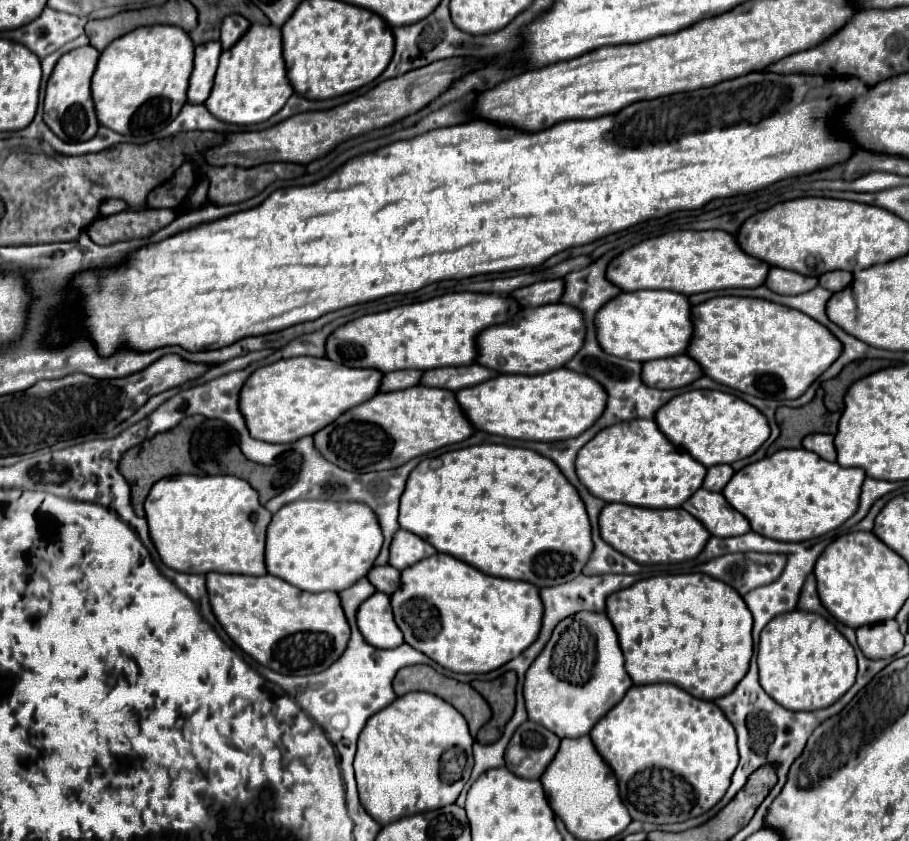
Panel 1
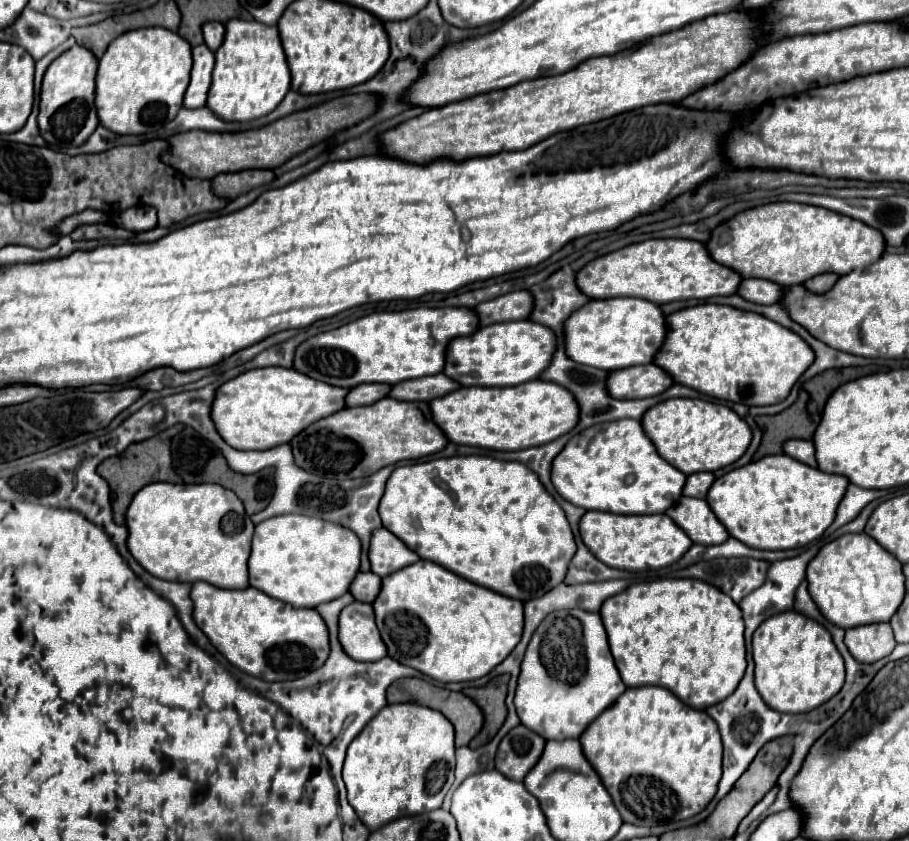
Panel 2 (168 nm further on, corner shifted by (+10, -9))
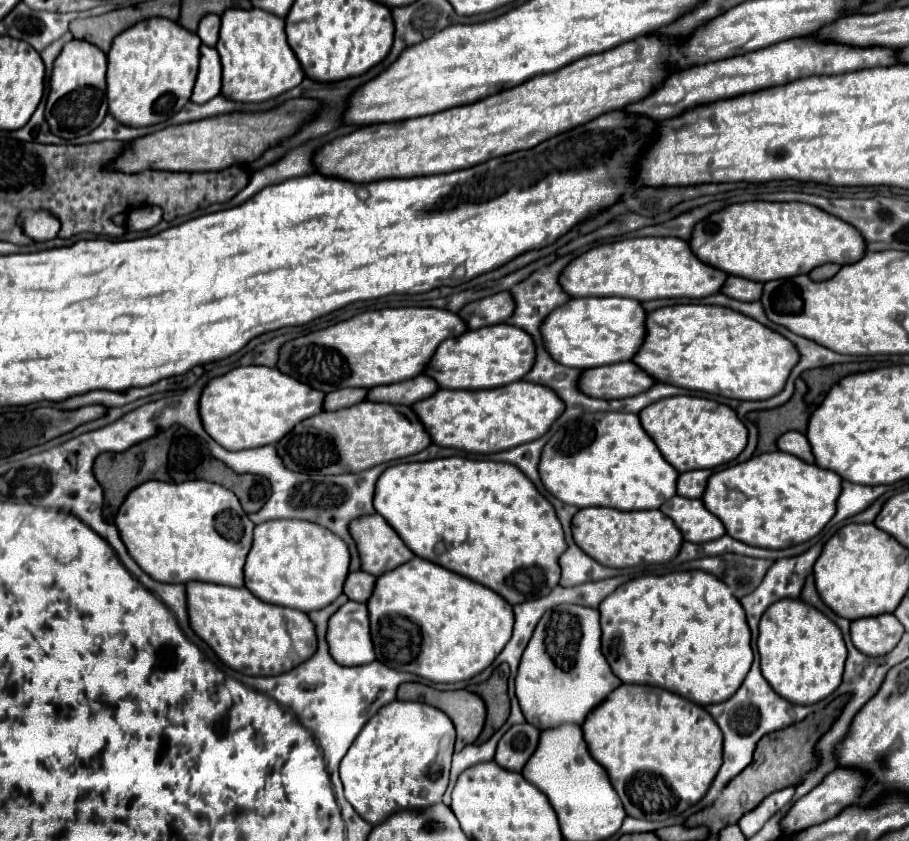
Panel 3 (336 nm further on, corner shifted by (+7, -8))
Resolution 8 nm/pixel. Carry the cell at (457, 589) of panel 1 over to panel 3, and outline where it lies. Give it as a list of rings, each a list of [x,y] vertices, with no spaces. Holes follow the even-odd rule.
[[[420,557],[376,579],[376,589],[368,599],[368,611],[376,659],[396,671],[408,671],[434,683],[458,683],[482,673],[506,647],[514,623],[512,605],[500,599],[496,591]]]

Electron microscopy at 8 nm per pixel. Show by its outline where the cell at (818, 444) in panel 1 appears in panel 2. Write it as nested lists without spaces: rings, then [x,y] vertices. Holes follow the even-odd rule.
[[[787,440],[783,444],[783,452],[803,464],[809,464],[809,466],[817,466],[817,460],[815,460],[815,448],[813,448],[813,442],[811,440]]]

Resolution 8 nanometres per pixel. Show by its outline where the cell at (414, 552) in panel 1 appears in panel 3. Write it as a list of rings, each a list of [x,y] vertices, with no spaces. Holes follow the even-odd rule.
[[[378,513],[352,521],[350,533],[358,545],[362,571],[372,573],[374,577],[416,557]]]

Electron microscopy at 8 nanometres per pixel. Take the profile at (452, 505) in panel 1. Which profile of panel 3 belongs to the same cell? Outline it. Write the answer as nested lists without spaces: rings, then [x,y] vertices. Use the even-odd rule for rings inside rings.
[[[446,457],[392,465],[376,483],[374,509],[402,537],[414,555],[496,591],[512,605],[544,597],[560,581],[558,559],[568,549],[562,523],[552,503],[540,495],[532,481],[510,463]]]

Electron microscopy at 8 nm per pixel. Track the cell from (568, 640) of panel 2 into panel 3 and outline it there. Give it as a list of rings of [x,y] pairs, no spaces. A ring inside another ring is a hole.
[[[558,605],[540,619],[522,655],[520,669],[516,675],[516,697],[528,723],[538,727],[540,731],[560,727],[566,723],[582,725],[586,715],[592,709],[596,709],[616,687],[622,685],[622,681],[616,679],[616,675],[612,675],[612,669],[608,667],[608,661],[602,653],[600,635],[602,631],[600,631],[598,609],[590,609],[582,605]]]

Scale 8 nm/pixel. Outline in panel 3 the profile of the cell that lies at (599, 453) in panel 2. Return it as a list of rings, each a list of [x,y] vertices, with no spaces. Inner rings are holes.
[[[584,413],[576,421],[562,425],[546,443],[540,457],[540,477],[544,487],[568,505],[584,507],[612,507],[620,511],[636,509],[660,509],[662,503],[676,495],[678,471],[660,455],[660,449],[646,431],[640,427],[640,419],[634,413]]]

